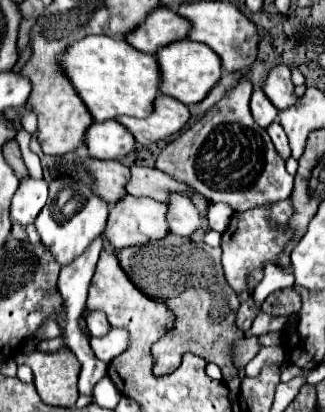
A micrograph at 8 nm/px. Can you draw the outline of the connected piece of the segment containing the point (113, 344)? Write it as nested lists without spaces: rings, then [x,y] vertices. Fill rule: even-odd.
[[[112,329],[106,337],[92,337],[90,339],[90,347],[94,349],[96,357],[104,363],[110,363],[116,355],[120,355],[120,351],[124,351],[128,347],[128,333],[122,329]]]

